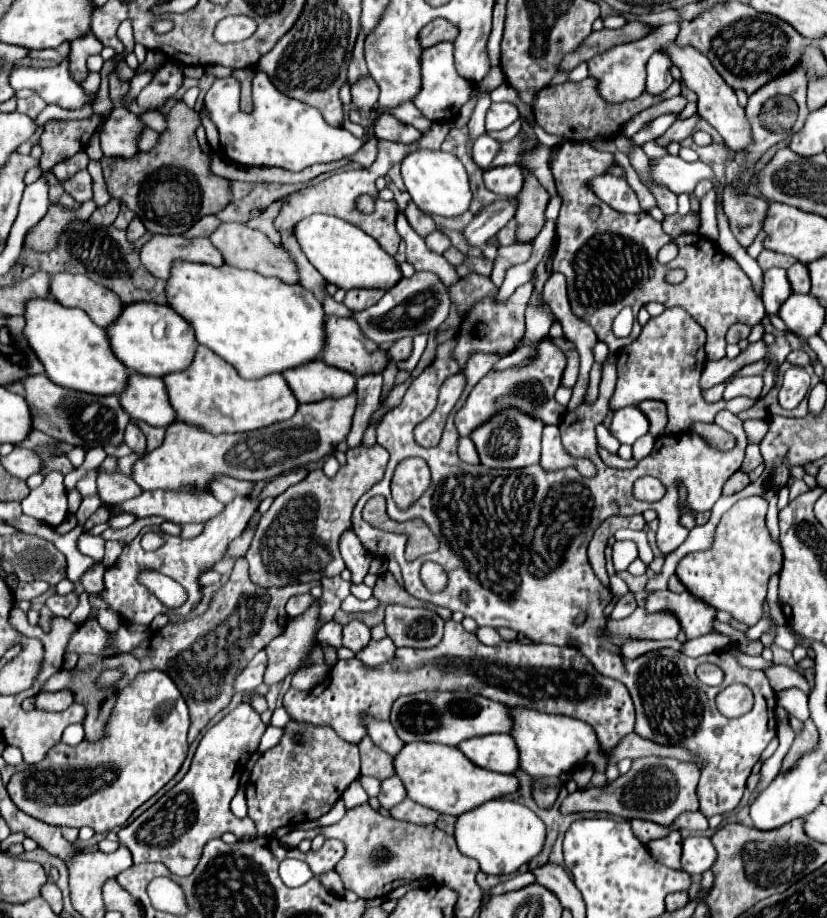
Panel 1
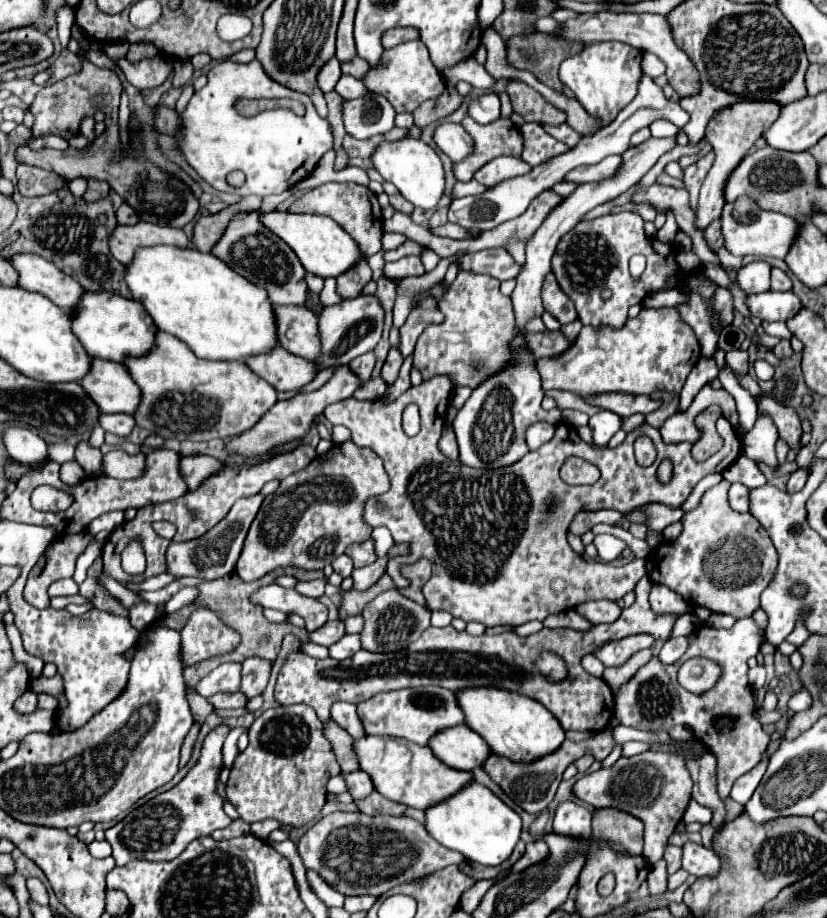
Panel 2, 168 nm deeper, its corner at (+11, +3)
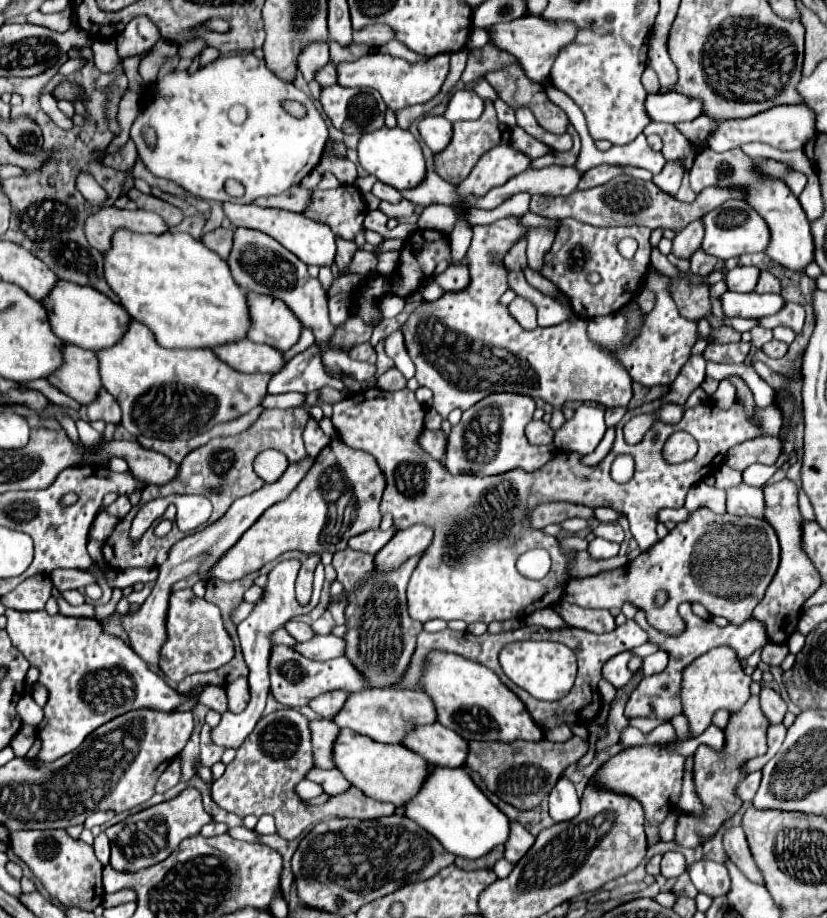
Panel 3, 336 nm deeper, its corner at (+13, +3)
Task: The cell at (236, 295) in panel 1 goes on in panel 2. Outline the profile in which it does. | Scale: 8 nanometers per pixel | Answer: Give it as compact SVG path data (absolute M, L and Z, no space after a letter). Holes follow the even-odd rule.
M151 246L139 248L135 260L127 266L125 282L145 310L155 320L157 328L169 332L189 344L189 348L207 360L245 360L249 356L267 354L277 348L277 320L273 314L273 304L265 288L257 288L247 278L233 272L225 262L213 254L203 254L197 248L175 248L175 246Z

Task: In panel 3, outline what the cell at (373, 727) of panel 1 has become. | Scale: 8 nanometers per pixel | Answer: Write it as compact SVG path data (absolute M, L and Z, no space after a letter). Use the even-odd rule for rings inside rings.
M331 690L331 692L327 692L327 694L321 694L319 698L313 698L313 700L309 702L309 706L311 706L319 716L331 720L331 718L343 708L343 702L347 700L347 696L349 696L349 694L345 694L343 690Z

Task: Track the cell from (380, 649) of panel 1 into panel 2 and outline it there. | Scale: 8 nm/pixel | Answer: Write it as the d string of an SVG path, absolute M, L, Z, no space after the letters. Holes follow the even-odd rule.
M345 634L337 644L329 646L329 656L335 660L345 660L345 658L351 658L357 650L361 650L361 636Z

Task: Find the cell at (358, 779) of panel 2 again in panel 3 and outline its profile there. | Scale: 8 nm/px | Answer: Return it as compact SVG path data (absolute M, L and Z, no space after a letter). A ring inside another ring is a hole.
M313 768L313 770L309 770L309 774L307 774L305 778L311 780L311 782L321 784L321 786L323 786L323 792L329 794L329 796L341 794L341 792L345 792L347 788L351 788L351 784L345 780L345 776L343 776L337 768L331 768L331 770Z

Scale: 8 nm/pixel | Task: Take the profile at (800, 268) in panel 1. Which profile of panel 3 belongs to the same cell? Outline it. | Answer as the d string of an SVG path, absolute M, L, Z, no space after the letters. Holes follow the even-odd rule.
M761 272L759 274L759 282L755 286L755 292L759 292L759 294L765 294L765 292L779 294L781 292L781 284L779 284L779 280L771 272Z

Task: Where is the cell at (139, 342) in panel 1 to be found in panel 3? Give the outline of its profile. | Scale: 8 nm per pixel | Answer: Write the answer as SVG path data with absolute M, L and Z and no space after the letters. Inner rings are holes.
M59 280L55 290L43 298L43 308L47 310L47 318L51 322L51 330L65 344L75 344L87 350L103 350L119 342L123 330L129 324L129 314L125 314L121 304L111 302L105 294L97 292L91 286L75 286L75 282Z

